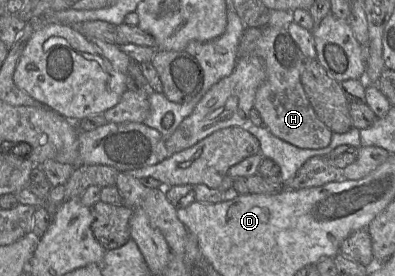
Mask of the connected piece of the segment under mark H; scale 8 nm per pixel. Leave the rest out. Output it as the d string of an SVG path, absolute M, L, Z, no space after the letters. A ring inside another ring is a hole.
M272 26L263 28L247 27L238 46L238 58L246 55L260 57L265 65L266 77L256 92L253 106L260 113L263 126L279 139L302 149L322 149L327 147L333 132L318 118L306 96L301 82L301 72L306 58L287 28Z

